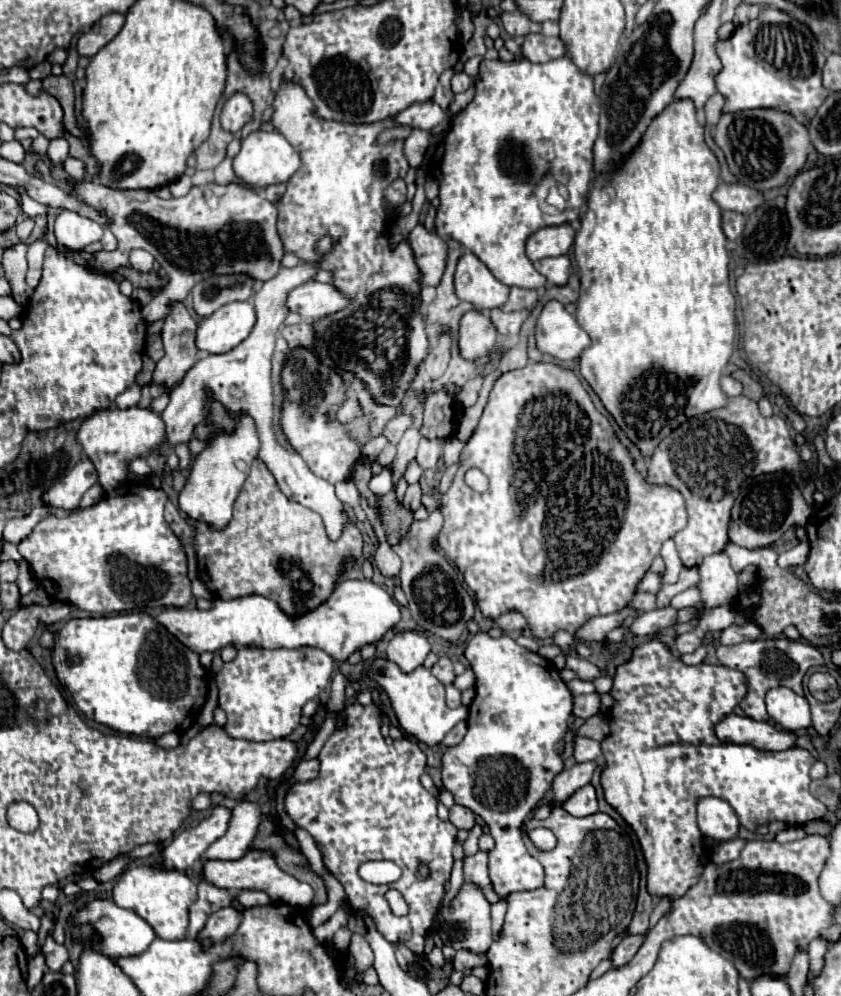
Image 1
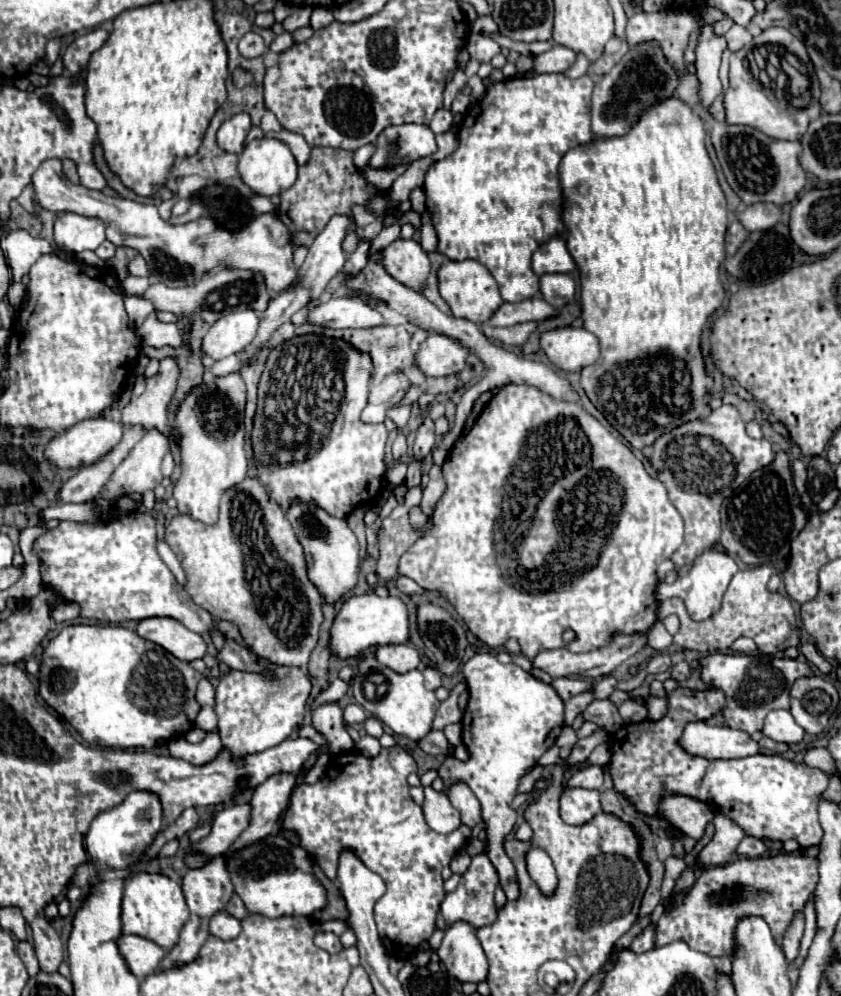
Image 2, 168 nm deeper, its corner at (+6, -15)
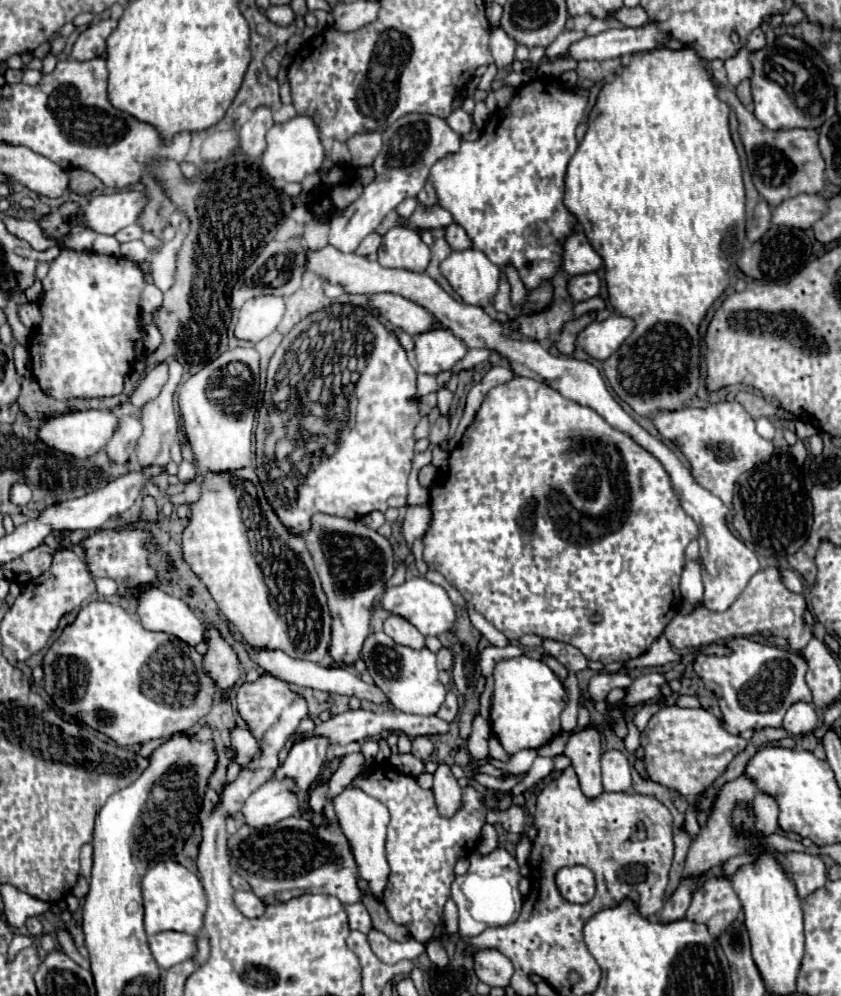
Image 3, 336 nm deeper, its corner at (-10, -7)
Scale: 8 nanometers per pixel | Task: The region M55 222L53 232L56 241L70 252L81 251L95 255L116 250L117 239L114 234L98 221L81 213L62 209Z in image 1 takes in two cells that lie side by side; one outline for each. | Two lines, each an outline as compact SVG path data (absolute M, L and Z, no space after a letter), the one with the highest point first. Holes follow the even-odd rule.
M62 209L55 222L56 241L70 252L82 251L82 248L98 242L106 229L98 221L69 209Z
M106 228L101 240L98 240L98 242L94 242L82 248L81 252L87 252L88 254L95 255L95 253L103 251L116 250L116 247L117 247L117 239L114 237L114 234L112 234L112 232L110 232L110 230Z

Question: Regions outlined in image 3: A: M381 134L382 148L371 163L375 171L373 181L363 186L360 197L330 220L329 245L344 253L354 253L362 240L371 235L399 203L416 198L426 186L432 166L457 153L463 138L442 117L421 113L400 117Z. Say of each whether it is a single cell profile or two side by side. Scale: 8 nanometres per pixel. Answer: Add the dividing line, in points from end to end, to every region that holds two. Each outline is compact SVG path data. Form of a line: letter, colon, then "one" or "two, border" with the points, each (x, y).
A: one

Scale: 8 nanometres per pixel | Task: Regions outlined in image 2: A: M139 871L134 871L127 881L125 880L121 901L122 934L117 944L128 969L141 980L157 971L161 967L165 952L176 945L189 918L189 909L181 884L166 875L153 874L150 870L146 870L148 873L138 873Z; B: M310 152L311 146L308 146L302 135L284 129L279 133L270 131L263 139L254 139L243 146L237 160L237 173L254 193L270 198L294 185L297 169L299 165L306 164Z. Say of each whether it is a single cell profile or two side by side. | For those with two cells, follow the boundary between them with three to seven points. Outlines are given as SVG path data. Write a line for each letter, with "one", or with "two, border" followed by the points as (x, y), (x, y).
A: two, border (122, 934), (139, 934), (153, 940), (165, 951)
B: two, border (265, 137), (281, 140), (289, 148), (289, 151), (299, 164)

